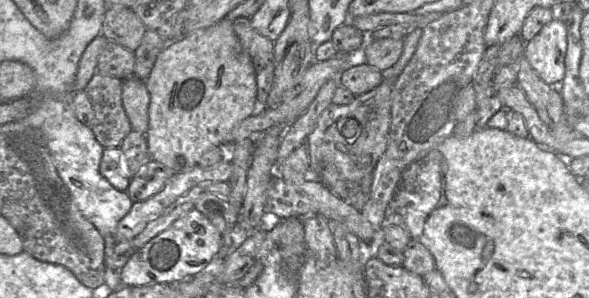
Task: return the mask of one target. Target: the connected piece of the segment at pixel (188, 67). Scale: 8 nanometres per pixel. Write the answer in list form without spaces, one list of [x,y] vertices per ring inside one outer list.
[[[227,18],[167,43],[144,84],[148,92],[148,130],[145,136],[151,160],[175,173],[197,165],[203,153],[210,148],[224,147],[233,129],[253,114],[257,97],[254,65],[234,32],[233,21]]]

